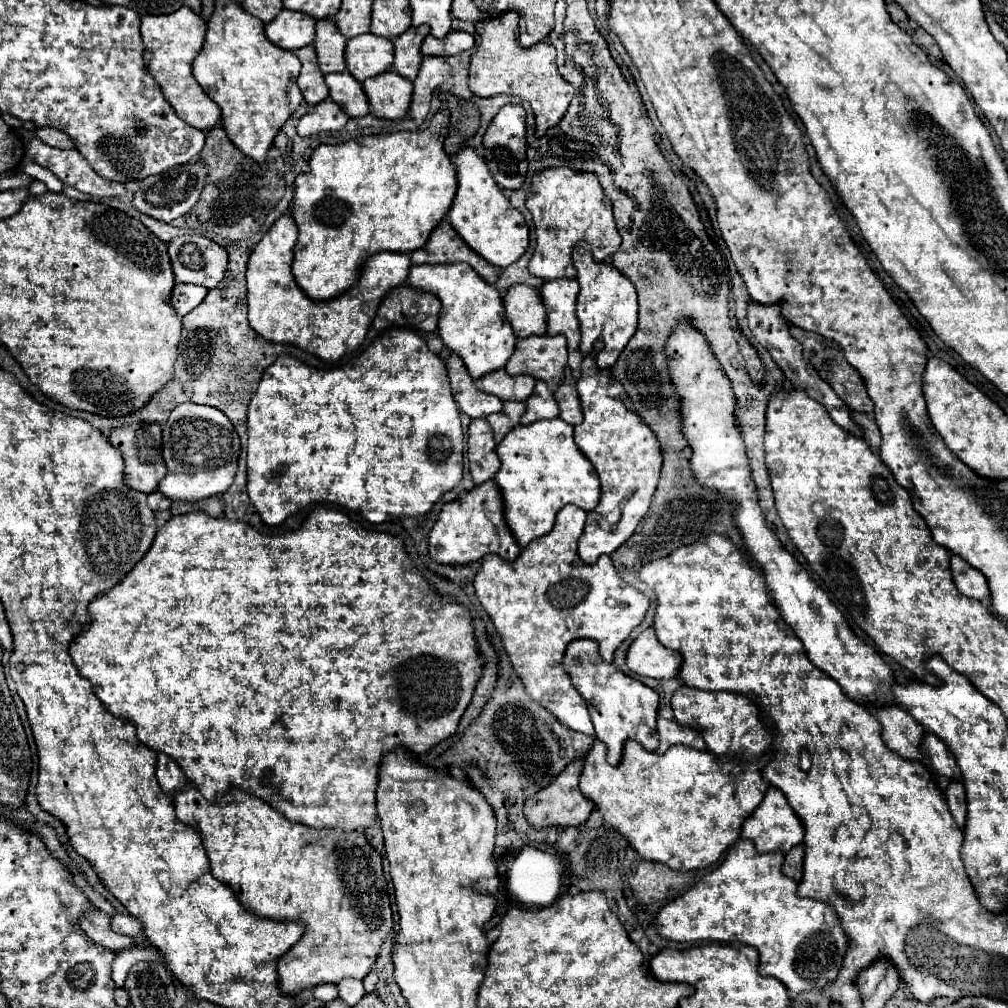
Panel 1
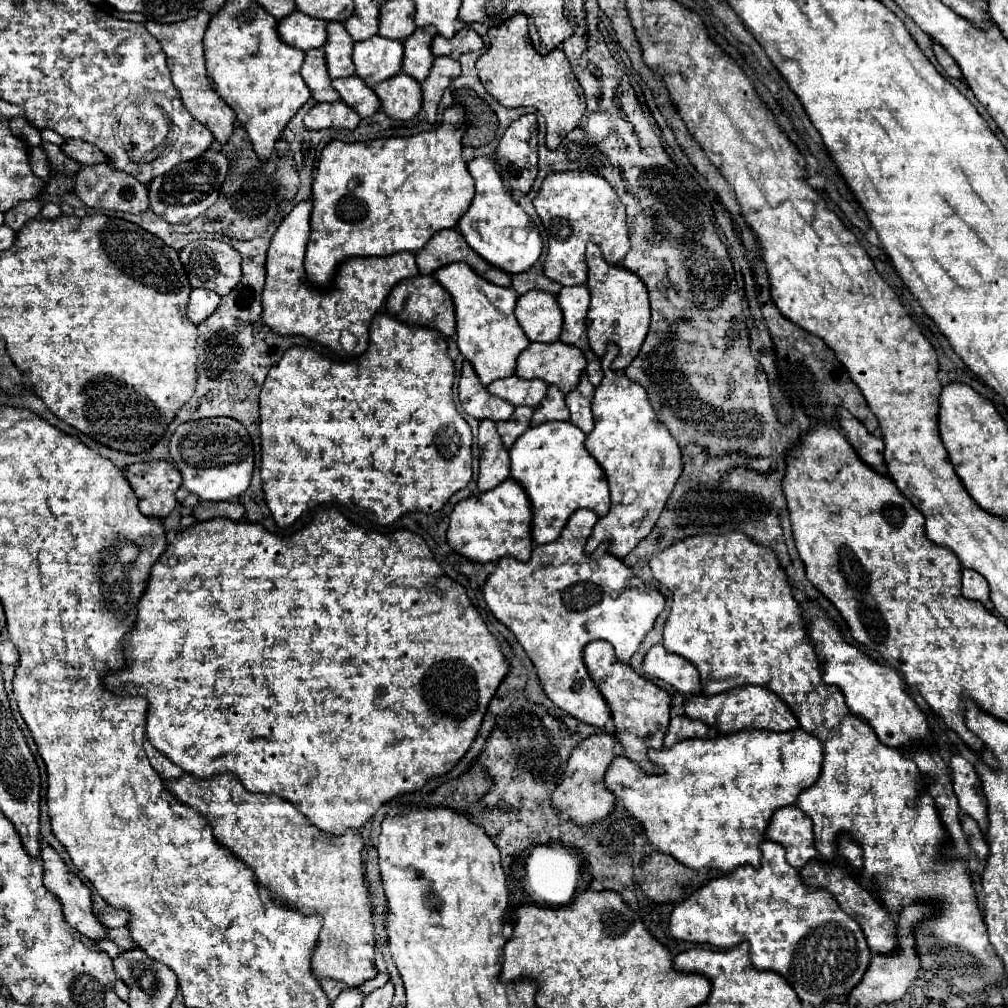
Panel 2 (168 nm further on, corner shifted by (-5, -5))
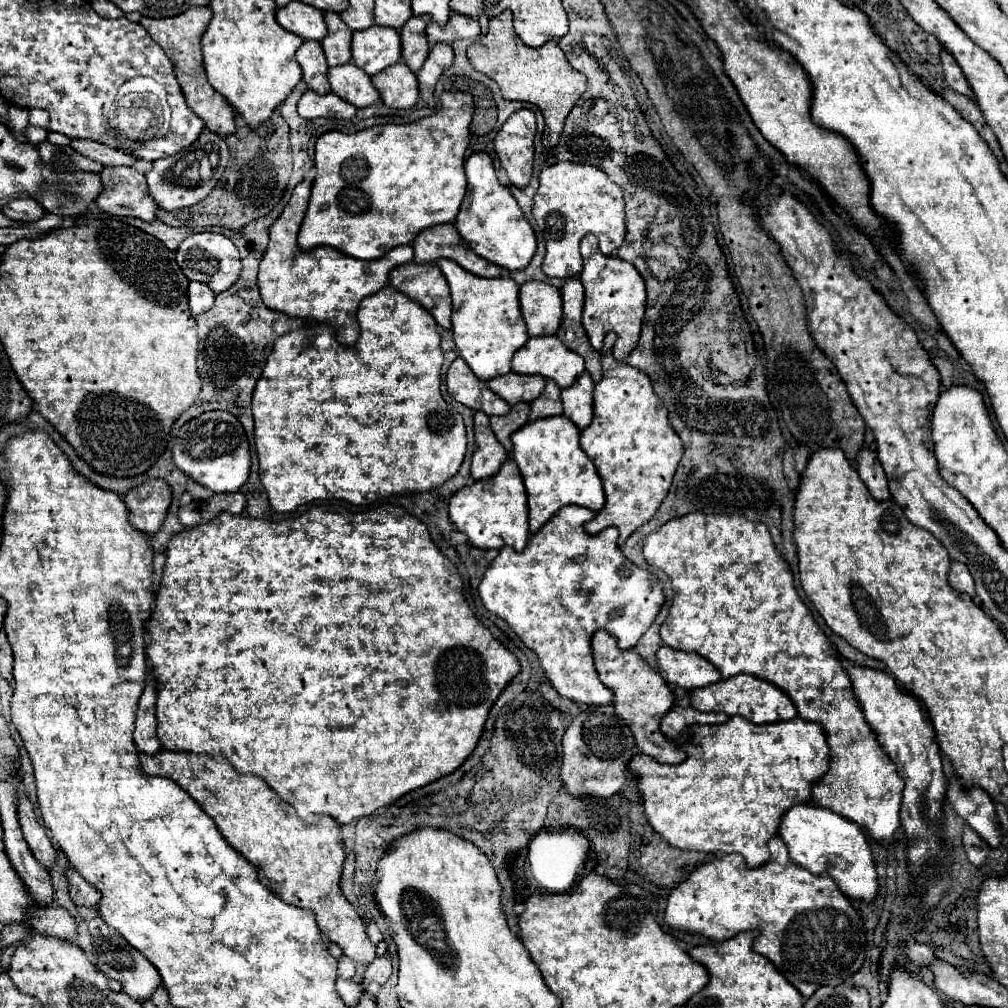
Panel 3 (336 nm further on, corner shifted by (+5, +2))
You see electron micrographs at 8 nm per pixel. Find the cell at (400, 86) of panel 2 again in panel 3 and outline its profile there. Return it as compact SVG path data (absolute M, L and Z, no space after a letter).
M401 61L373 75L371 81L381 93L381 101L391 109L409 109L419 97L415 73Z

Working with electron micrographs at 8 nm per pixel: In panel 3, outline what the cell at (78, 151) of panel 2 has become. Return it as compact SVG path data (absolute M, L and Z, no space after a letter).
M71 139L71 147L77 153L81 153L101 165L129 165L131 167L137 161L135 157L123 153L121 149L113 149L113 147L107 147L107 145L89 141L89 139Z

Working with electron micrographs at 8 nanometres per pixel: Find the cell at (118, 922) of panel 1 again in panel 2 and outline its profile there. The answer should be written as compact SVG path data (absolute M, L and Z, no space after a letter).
M105 906L101 916L99 916L101 924L107 926L107 928L119 928L119 926L127 926L127 920L129 920L129 912L127 910L119 910L119 908L113 908L113 906Z

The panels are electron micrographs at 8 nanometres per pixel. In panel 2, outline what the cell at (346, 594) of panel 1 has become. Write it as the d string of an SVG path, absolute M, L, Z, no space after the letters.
M337 506L319 510L315 514L313 522L299 530L297 534L287 536L287 538L279 538L279 536L271 534L261 524L255 524L255 522L235 522L235 520L229 520L229 518L215 518L215 520L209 520L209 522L197 522L197 524L185 528L185 530L179 530L175 534L173 542L167 546L165 554L157 560L157 564L151 570L147 592L143 594L143 598L141 598L141 602L137 606L135 630L131 632L131 636L125 638L125 658L127 658L127 670L121 670L119 674L117 672L109 674L107 676L107 690L115 692L115 694L143 696L143 698L149 700L147 738L149 738L149 742L159 752L163 752L171 762L175 762L187 774L193 774L197 778L211 778L215 774L235 774L249 792L263 792L263 794L283 796L283 798L287 798L287 802L295 804L299 808L299 812L303 816L307 816L309 822L313 822L313 826L317 826L319 830L329 832L329 834L343 834L347 828L361 828L361 826L365 826L373 818L373 814L379 810L379 806L391 802L397 796L421 790L429 778L447 774L465 756L465 752L471 748L471 744L473 744L473 740L475 740L475 736L477 736L477 732L481 728L481 722L483 722L483 716L487 712L487 706L489 706L491 698L495 696L499 684L503 682L503 678L509 672L509 662L507 662L505 654L501 652L499 642L487 630L487 626L481 620L479 612L473 608L471 600L467 598L465 588L459 582L455 582L455 580L451 580L449 576L443 574L443 570L437 564L431 548L427 546L427 542L419 534L415 534L411 530L405 530L405 528L399 528L399 530L393 530L393 532L385 532L379 526L375 526L373 522L365 522L365 520L361 520L361 516L355 518L347 510L339 510Z

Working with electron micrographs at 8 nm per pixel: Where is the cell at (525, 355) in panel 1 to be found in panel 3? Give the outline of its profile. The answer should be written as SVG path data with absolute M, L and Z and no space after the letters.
M555 335L531 337L521 351L513 355L513 371L543 375L559 387L569 387L585 371L581 355L567 349Z

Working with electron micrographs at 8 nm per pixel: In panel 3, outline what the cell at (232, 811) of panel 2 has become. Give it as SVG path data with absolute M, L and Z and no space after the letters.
M167 749L157 755L157 759L149 759L149 755L141 755L141 767L149 775L159 775L175 781L179 787L183 787L197 803L199 807L215 821L217 829L225 837L225 841L239 851L249 863L253 863L259 871L259 881L273 891L281 901L287 901L293 907L299 909L313 909L317 915L319 931L331 941L337 943L343 949L343 955L347 955L355 963L355 977L357 983L361 983L365 969L375 959L375 945L369 941L365 933L365 923L361 921L357 909L345 899L341 891L341 871L345 863L345 849L343 849L343 833L335 819L329 815L322 816L316 824L309 825L299 819L299 815L293 811L289 803L285 803L265 781L261 781L255 775L241 775L237 773L227 759L221 757L207 757L199 753L171 753Z

